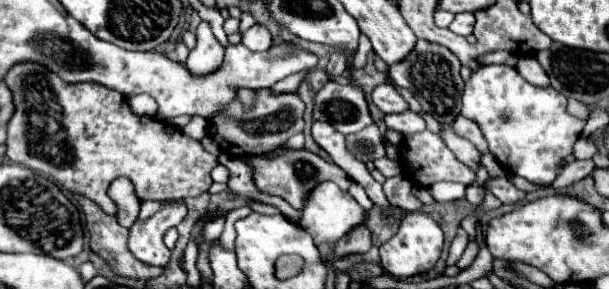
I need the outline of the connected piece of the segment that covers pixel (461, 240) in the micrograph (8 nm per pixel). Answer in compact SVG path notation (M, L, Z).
M458 227L458 233L456 233L456 237L454 237L452 245L450 245L450 255L448 255L446 263L448 265L456 265L458 259L460 259L460 255L464 253L466 245L468 245L468 233L462 227Z

